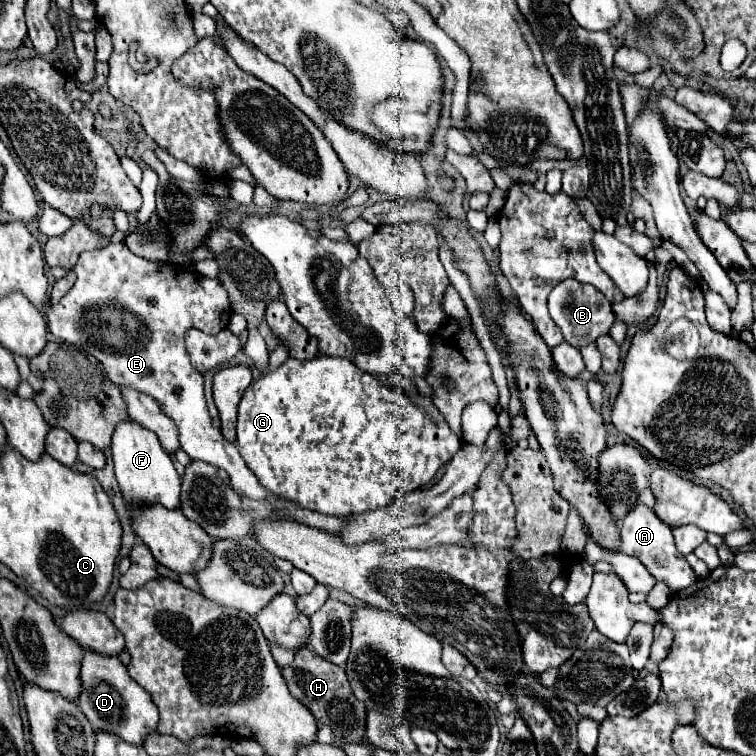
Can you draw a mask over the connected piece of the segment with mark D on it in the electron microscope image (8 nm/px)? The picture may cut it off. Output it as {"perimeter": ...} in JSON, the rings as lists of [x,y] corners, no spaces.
{"perimeter":[[[83,649],[81,681],[83,683],[77,705],[95,729],[119,735],[133,745],[141,745],[143,737],[157,729],[159,711],[151,701],[151,695],[129,677],[127,667],[119,661],[119,657],[99,655],[95,651]]]}

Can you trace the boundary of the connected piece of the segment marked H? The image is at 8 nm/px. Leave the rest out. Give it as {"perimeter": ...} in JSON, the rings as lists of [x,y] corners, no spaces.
{"perimeter":[[[307,645],[295,651],[295,661],[289,667],[281,667],[281,675],[295,699],[299,699],[319,723],[331,725],[333,731],[347,737],[347,741],[361,741],[365,735],[365,707],[363,701],[355,699],[349,679],[343,667],[327,663],[323,657],[315,655]]]}

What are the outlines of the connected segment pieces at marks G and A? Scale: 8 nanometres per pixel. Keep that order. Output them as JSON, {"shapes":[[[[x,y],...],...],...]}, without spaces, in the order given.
{"shapes":[[[[317,355],[315,359],[309,361],[299,361],[289,357],[281,367],[277,367],[273,373],[261,375],[257,381],[249,385],[249,389],[243,393],[241,403],[239,403],[239,415],[237,415],[237,447],[239,453],[243,455],[247,467],[255,473],[259,483],[267,487],[269,491],[279,491],[279,495],[299,503],[305,509],[327,513],[327,515],[355,515],[355,513],[365,513],[365,511],[375,511],[379,507],[385,507],[393,499],[399,499],[399,495],[407,495],[409,491],[415,491],[417,487],[429,483],[437,469],[447,463],[461,443],[457,441],[457,435],[449,429],[445,421],[433,421],[427,417],[419,407],[415,407],[405,393],[399,393],[391,389],[389,385],[381,383],[377,377],[367,375],[365,371],[359,371],[351,361],[345,359],[333,359],[327,355]]],[[[639,503],[623,521],[621,525],[621,543],[619,543],[619,553],[637,557],[647,571],[655,577],[655,581],[663,581],[673,593],[681,591],[683,587],[689,587],[697,577],[691,565],[685,561],[685,557],[677,551],[671,535],[671,527],[667,527],[659,517],[643,503]]]]}

